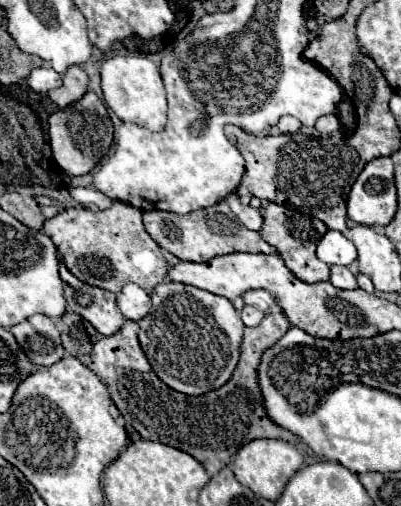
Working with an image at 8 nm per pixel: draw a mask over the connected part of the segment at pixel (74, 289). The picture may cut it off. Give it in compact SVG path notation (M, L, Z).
M59 258L59 272L63 280L67 310L77 312L79 316L89 320L95 326L95 330L101 332L103 336L111 336L121 328L125 318L117 310L113 292L81 282L67 270L61 258Z

